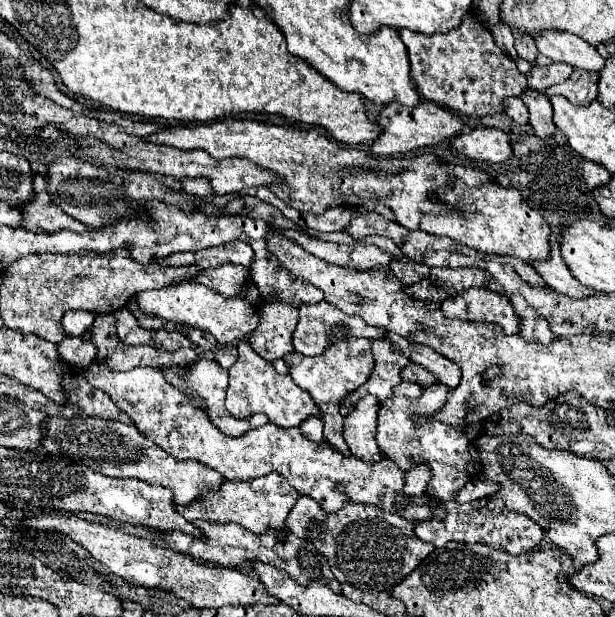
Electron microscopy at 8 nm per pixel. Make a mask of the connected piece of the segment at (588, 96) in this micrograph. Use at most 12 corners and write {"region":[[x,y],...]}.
{"region":[[574,69],[546,95],[564,95],[574,105],[598,97],[598,73]]}

